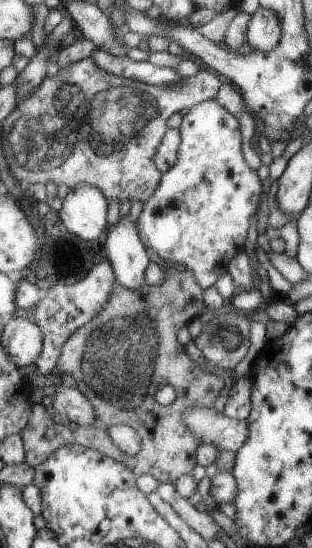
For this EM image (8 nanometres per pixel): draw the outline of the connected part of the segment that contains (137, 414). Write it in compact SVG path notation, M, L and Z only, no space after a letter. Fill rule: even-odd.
M166 260L164 263L160 268L166 277L161 284L143 284L139 289L129 289L116 282L105 307L63 343L53 375L68 373L75 378L78 390L95 409L95 423L72 431L52 420L46 403L35 403L20 433L25 462L32 468L58 447L75 443L123 463L137 477L146 473L160 483L174 483L181 475L192 473L198 463L195 453L201 441L183 423L181 415L193 403L205 408L215 405L225 381L218 372L207 373L193 364L185 348L175 351L179 329L206 311L204 289L181 263ZM161 385L173 385L176 391L175 400L169 405L162 405L155 399ZM114 424L133 427L139 433L139 453L131 457L113 456L115 445L108 429Z

